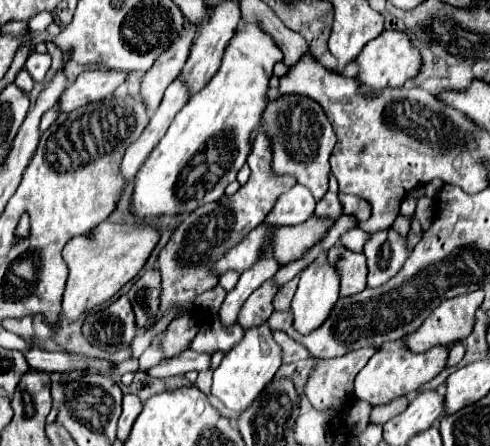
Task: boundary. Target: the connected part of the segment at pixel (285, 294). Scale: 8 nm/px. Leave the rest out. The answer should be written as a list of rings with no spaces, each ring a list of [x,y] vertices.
[[[294,277],[288,283],[284,283],[282,287],[278,287],[278,293],[274,295],[274,301],[272,301],[276,311],[288,311],[290,309],[290,301],[294,297],[296,285],[298,285],[298,277]]]

